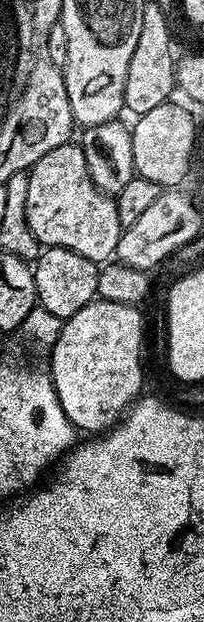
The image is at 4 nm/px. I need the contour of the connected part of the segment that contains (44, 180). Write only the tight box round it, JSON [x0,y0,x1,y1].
[25,142,123,265]

